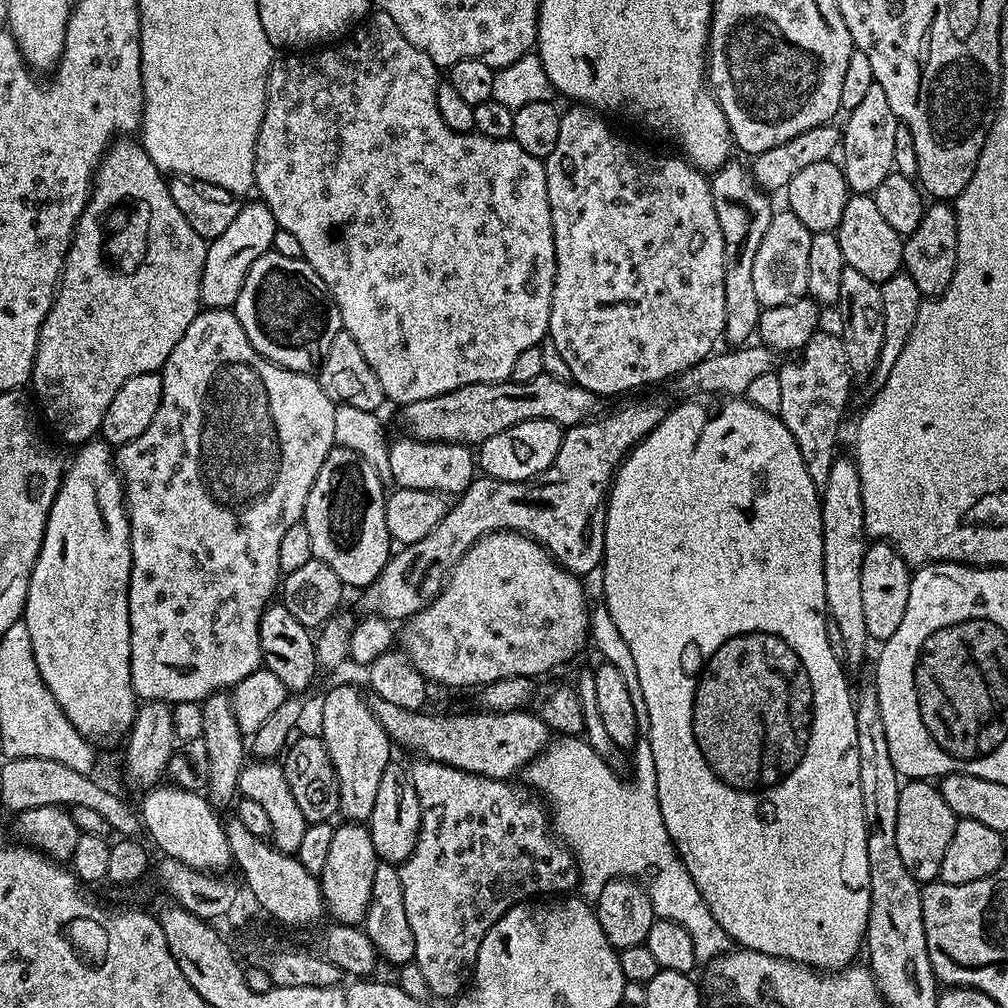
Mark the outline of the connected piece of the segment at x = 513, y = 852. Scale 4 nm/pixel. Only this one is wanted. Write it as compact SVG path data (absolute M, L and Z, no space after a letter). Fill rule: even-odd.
M420 758L415 762L416 765L411 765L410 775L414 790L418 794L418 806L422 810L422 822L412 857L399 865L400 877L402 878L402 898L406 901L406 918L410 922L410 931L414 934L415 963L421 968L422 976L425 978L425 986L433 997L436 995L455 998L464 991L469 983L486 930L490 930L490 926L494 926L494 922L498 922L498 918L502 918L502 914L506 914L506 910L510 910L516 904L531 901L533 898L552 898L557 894L571 893L568 891L571 888L573 891L578 884L576 858L568 849L568 845L557 839L550 831L550 824L546 819L546 804L539 795L533 794L523 787L521 787L522 789L515 788L508 780L495 780L489 776L463 772L433 760Z

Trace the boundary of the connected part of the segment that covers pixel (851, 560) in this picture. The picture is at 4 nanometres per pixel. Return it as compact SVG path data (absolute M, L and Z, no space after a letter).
M837 455L834 466L830 466L830 478L822 485L822 499L820 501L822 514L822 566L826 578L827 615L838 622L843 641L846 642L843 659L849 665L860 664L864 660L864 643L869 643L870 637L866 630L866 613L862 606L862 558L866 547L866 533L864 530L864 511L862 510L862 482L858 478L856 461L851 455Z

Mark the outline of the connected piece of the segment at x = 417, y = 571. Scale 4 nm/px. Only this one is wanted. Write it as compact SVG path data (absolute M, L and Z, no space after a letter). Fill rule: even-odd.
M654 396L649 404L624 404L605 416L600 414L587 420L585 424L575 424L564 432L554 462L529 480L506 482L492 476L477 475L472 485L465 492L459 493L457 500L460 501L449 507L442 522L438 522L438 526L434 526L434 530L430 530L426 538L418 538L418 542L405 544L393 551L382 574L378 574L378 578L374 578L374 582L359 593L361 613L364 616L383 616L389 622L402 622L416 612L421 612L424 607L418 606L418 596L428 596L433 600L440 593L448 573L464 557L466 550L470 550L474 542L491 532L521 532L524 536L537 540L566 571L587 578L595 568L597 571L604 563L608 493L612 490L616 470L629 452L638 447L668 417L669 411L670 404L662 397Z

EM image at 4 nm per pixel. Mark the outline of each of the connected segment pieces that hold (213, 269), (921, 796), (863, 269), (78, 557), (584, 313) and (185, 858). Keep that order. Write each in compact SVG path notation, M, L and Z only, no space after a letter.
M256 198L253 204L241 203L234 222L225 232L210 241L206 250L206 266L202 266L200 302L204 308L227 308L235 305L238 294L246 282L246 274L262 254L273 251L272 243L276 233L276 219L264 201Z
M909 779L901 783L898 794L898 855L906 870L917 882L932 882L942 870L942 857L950 846L950 838L954 838L954 830L958 817L950 806L946 806L946 798L942 798L939 787L928 780Z
M852 194L842 210L842 222L835 231L838 246L842 246L845 265L858 270L870 282L881 285L898 275L904 267L904 240L894 226L886 223L876 205L875 195Z
M93 438L79 445L75 452L76 457L67 465L64 481L50 506L44 541L30 574L22 621L30 632L42 681L74 729L89 742L116 740L119 736L120 739L127 737L138 707L138 697L130 678L130 522L113 449L103 439Z
M572 106L569 112L565 111L560 118L558 126L558 143L554 150L550 150L548 156L543 157L544 169L546 170L546 194L550 202L550 218L554 226L554 258L556 259L556 273L554 274L554 294L550 302L550 322L548 323L547 339L552 340L552 348L560 355L560 360L564 363L564 368L569 372L571 383L582 386L590 390L597 398L604 396L616 396L619 392L628 392L631 388L640 388L643 384L656 384L659 380L668 380L679 377L680 373L687 368L693 368L698 362L702 362L706 357L713 355L717 347L716 339L719 341L724 334L724 323L726 322L726 286L724 285L724 243L722 242L722 226L718 222L718 214L714 210L714 198L712 197L712 186L709 177L694 167L684 159L683 155L676 156L652 156L648 148L639 148L636 144L631 144L628 140L623 140L610 125L601 113L587 106Z
M155 786L143 793L144 801L138 805L138 815L142 821L142 828L145 833L152 835L152 840L164 851L163 855L169 860L186 862L186 866L197 868L199 872L211 872L213 874L223 873L223 868L232 868L233 861L230 845L224 833L224 825L217 809L208 802L207 795L182 790L175 786Z

